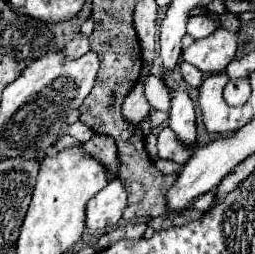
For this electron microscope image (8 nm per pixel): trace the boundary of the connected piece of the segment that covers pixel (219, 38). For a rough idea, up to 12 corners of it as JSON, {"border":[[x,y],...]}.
{"border":[[219,28],[183,50],[183,60],[205,74],[225,70],[237,34]]}

